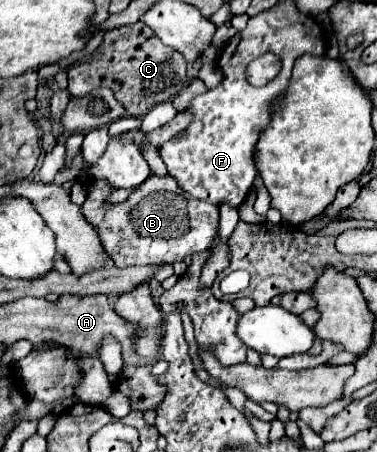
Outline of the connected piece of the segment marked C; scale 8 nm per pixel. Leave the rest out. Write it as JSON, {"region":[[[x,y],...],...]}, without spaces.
{"region":[[[145,22],[127,24],[121,28],[113,28],[105,34],[101,46],[103,56],[93,62],[81,62],[75,64],[69,74],[69,94],[75,98],[81,98],[97,88],[111,88],[115,98],[121,102],[121,106],[127,110],[129,116],[145,116],[153,106],[161,102],[171,102],[173,96],[181,92],[187,80],[187,62],[183,56],[165,46],[155,32],[145,26]]]}

